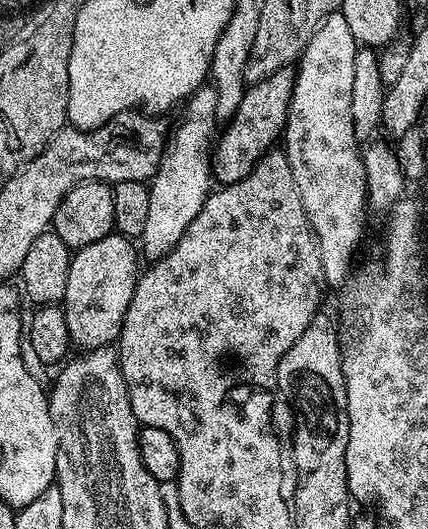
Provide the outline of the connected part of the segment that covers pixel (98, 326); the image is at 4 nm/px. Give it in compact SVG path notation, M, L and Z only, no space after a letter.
M112 234L72 255L69 282L66 283L61 307L65 322L69 322L71 343L76 349L106 348L118 341L141 275L141 256L136 245L134 248L131 244L134 243L128 237Z

